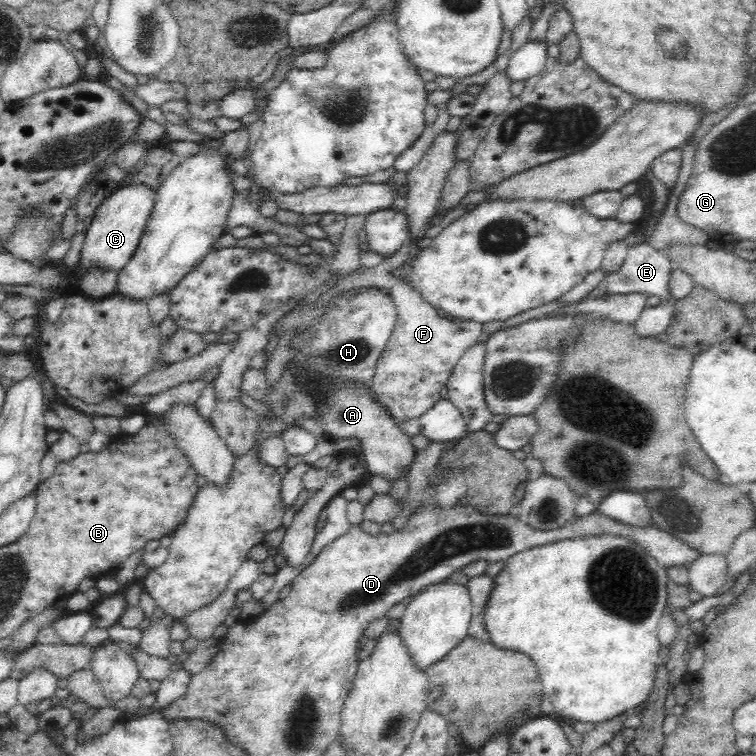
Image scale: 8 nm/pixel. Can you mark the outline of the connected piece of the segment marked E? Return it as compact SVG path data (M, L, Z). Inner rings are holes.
M649 243L634 245L627 250L626 258L622 266L608 274L593 290L590 290L581 302L592 300L606 294L630 294L644 293L652 296L660 296L662 300L670 299L670 302L676 303L676 298L671 298L667 289L669 274L672 272L672 263L666 253L657 252Z

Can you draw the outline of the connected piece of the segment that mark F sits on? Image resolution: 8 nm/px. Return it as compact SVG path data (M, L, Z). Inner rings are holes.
M403 280L392 281L389 289L395 304L397 321L378 360L370 389L374 391L376 399L386 405L394 421L399 424L404 419L420 416L440 398L440 390L446 386L458 361L486 332L484 323L481 322L452 322L436 308L424 302Z

